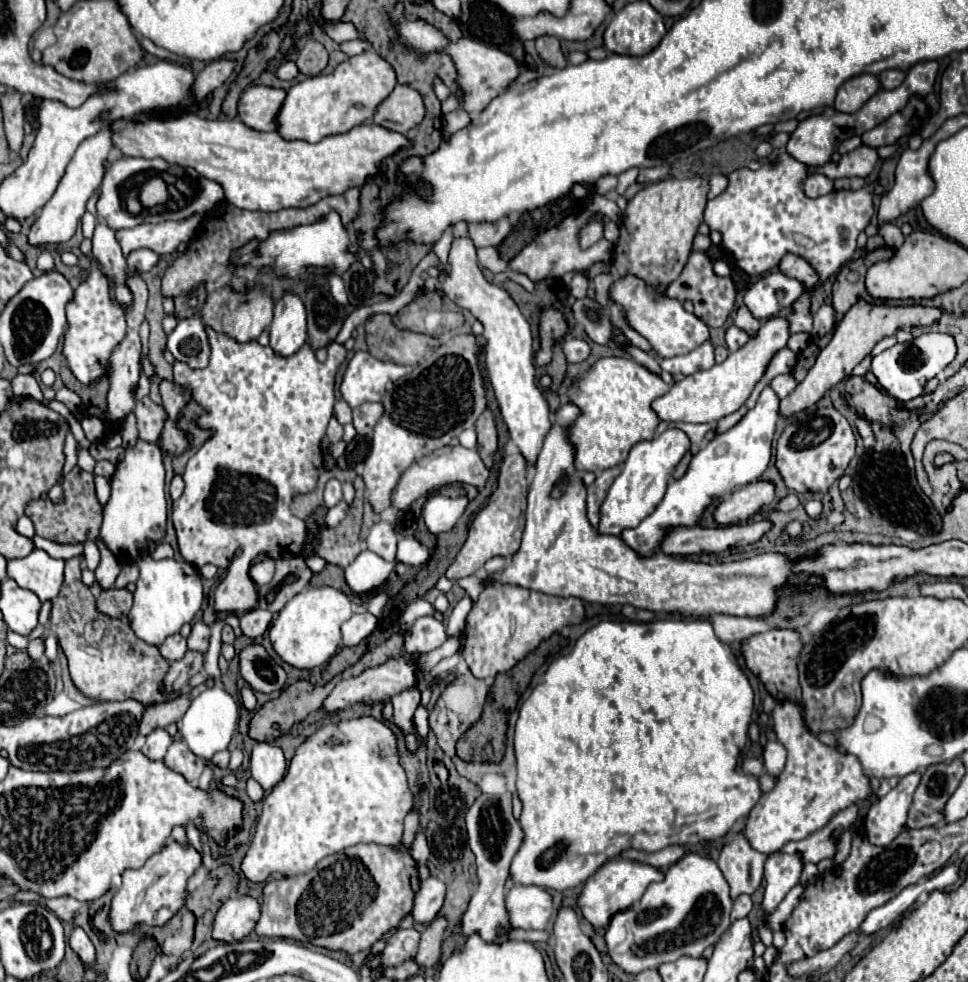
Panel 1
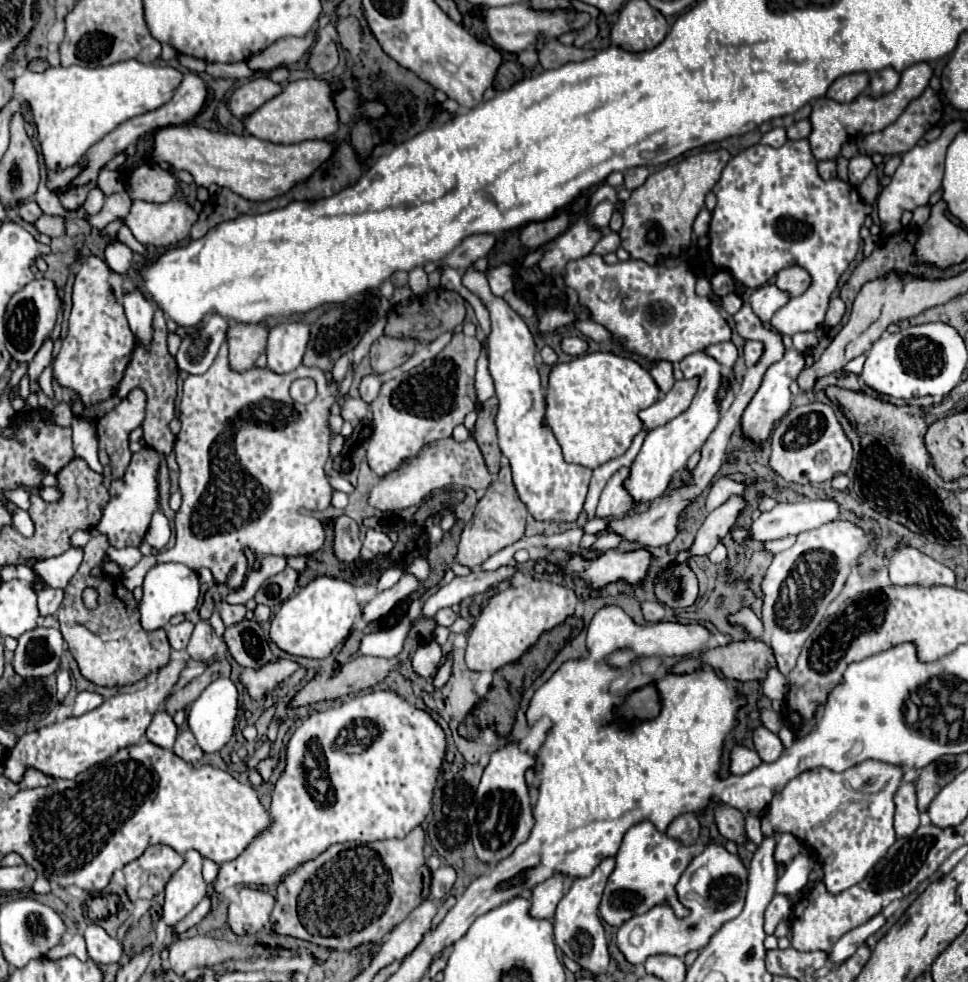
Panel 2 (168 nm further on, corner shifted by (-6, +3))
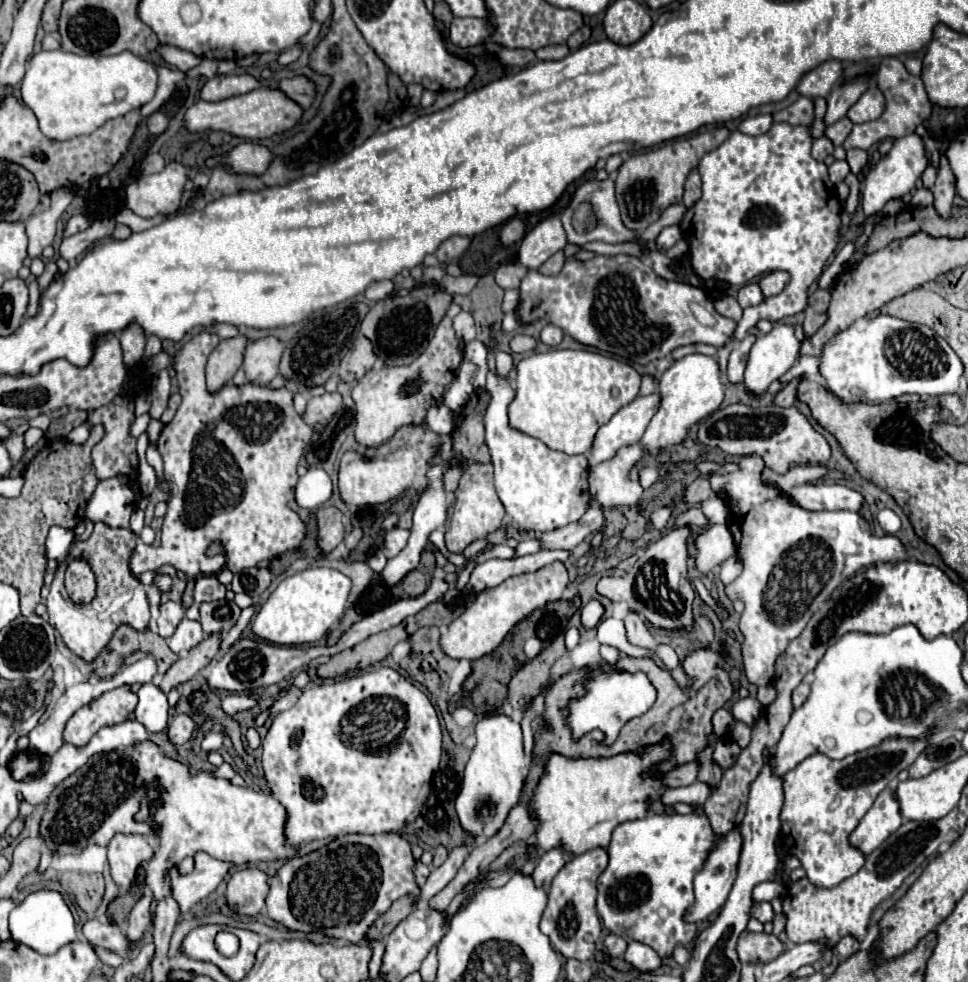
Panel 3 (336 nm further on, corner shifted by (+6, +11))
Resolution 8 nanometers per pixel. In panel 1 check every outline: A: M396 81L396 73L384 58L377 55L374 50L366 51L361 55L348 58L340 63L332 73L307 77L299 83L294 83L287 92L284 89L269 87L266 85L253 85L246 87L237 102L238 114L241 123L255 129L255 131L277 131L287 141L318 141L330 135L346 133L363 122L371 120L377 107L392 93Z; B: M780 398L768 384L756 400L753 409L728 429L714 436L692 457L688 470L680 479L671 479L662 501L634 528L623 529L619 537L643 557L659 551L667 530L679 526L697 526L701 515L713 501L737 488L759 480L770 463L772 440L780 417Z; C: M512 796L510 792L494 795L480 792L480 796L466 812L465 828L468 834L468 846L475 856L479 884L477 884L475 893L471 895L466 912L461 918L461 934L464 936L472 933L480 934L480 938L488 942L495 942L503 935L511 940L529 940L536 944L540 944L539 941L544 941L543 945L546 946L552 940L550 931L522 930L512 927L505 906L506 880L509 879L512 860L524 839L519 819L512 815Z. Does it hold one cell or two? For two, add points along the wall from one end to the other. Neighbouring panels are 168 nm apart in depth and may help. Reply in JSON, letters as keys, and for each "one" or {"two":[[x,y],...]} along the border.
{"A":{"two":[[286,92],[275,115],[276,130]]},"B":"one","C":"one"}

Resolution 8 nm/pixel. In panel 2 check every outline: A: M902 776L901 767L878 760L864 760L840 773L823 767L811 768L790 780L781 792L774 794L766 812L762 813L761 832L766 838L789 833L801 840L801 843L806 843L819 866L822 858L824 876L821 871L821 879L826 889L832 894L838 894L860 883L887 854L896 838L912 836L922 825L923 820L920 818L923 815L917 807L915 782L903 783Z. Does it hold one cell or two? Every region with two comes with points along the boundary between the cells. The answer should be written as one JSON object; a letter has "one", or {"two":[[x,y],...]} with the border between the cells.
{"A":{"two":[[902,782],[893,795],[893,827],[896,837]]}}

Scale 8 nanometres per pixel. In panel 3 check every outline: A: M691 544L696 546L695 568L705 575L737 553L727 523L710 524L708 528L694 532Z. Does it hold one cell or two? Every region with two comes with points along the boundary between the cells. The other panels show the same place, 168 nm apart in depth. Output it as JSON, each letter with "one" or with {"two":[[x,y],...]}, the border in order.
{"A":"one"}

